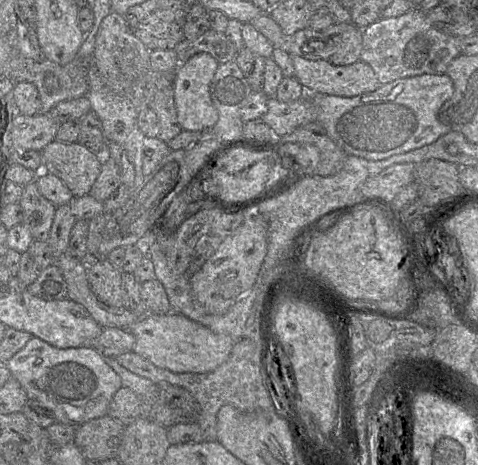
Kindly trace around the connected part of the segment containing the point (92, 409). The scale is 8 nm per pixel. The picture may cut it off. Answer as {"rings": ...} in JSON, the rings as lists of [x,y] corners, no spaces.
{"rings":[[[34,336],[7,361],[7,366],[26,391],[28,400],[35,400],[50,410],[56,422],[74,428],[107,415],[114,394],[123,386],[121,377],[96,349],[60,349]]]}

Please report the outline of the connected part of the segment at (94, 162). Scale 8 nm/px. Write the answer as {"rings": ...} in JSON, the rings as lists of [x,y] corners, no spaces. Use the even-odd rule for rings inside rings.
{"rings":[[[54,139],[43,148],[41,155],[42,172],[58,177],[74,198],[89,194],[101,171],[102,156],[79,142],[65,143]]]}

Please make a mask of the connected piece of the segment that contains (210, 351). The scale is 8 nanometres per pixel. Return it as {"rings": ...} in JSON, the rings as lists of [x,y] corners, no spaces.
{"rings":[[[170,312],[158,315],[147,313],[128,329],[135,337],[132,352],[155,366],[175,373],[206,373],[224,363],[235,344],[224,334],[218,334],[187,317]]]}

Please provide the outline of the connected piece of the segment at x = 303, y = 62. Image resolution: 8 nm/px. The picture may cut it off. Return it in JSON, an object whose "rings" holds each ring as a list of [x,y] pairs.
{"rings":[[[291,57],[294,78],[307,94],[354,97],[373,92],[381,86],[372,67],[361,60],[350,65],[336,66],[327,60]]]}

